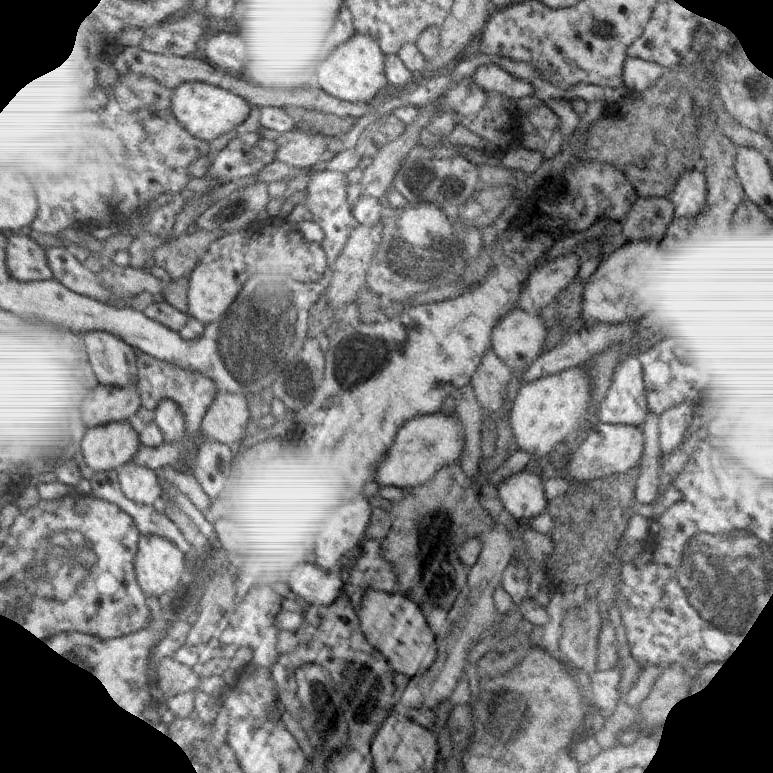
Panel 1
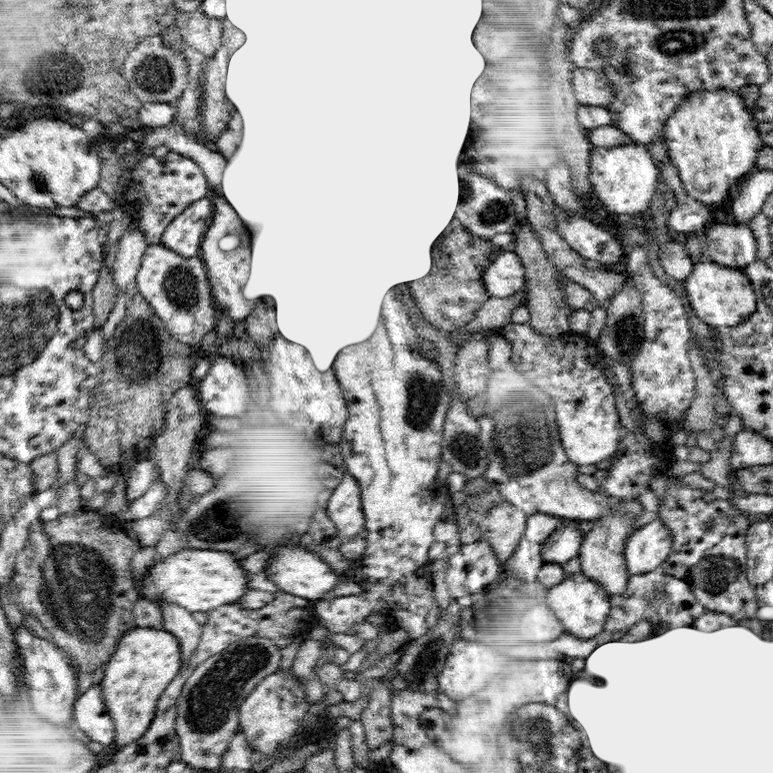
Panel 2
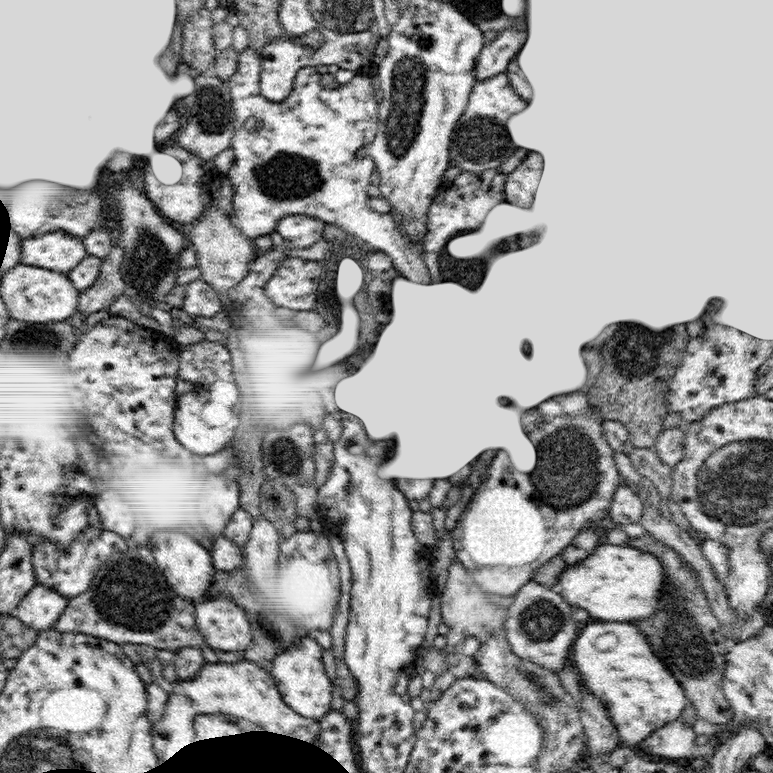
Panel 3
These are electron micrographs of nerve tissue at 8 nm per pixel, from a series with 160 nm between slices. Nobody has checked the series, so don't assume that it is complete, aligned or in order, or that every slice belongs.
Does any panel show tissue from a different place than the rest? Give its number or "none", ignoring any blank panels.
none

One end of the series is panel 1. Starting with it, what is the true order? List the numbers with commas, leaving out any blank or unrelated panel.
1, 2, 3

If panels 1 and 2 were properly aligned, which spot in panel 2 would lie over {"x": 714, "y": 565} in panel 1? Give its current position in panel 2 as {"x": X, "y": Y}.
{"x": 22, "y": 322}

